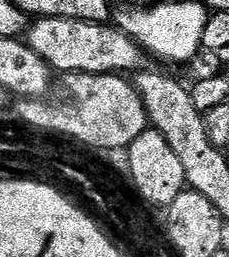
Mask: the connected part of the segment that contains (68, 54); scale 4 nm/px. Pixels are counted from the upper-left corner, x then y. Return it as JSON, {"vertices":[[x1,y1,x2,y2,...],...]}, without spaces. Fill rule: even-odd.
{"vertices":[[43,16,29,26,26,42,55,72,62,71,66,75,76,72,128,75,130,71,138,73,145,70,149,64,147,61,150,61,147,52,133,38,108,23]]}

